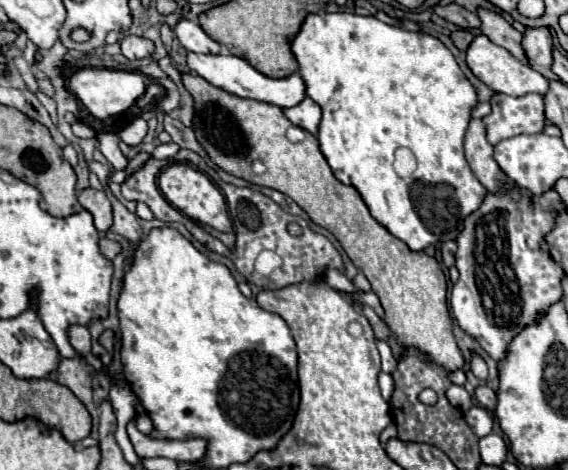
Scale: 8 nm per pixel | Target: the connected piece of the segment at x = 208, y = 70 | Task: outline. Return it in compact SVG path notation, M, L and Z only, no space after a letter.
M187 52L187 66L189 66L191 72L199 74L201 78L205 78L209 84L213 84L213 86L217 86L217 88L221 88L221 90L225 90L229 94L235 94L235 96L269 102L269 104L275 104L275 106L281 106L281 108L295 106L305 98L305 82L297 72L287 76L287 78L275 80L275 78L269 78L269 76L257 72L247 60L243 60L239 56L233 56L233 54L217 54L217 56L213 56L213 54Z

